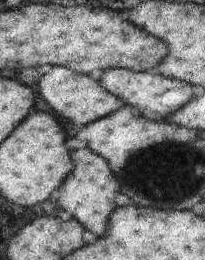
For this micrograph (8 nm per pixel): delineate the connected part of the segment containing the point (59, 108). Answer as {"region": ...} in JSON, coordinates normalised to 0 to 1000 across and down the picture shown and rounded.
{"region":[[[254,258],[244,281],[205,288],[195,312],[185,312],[185,358],[205,365],[224,404],[254,412],[254,427],[273,435],[288,458],[307,454],[317,465],[346,465],[361,485],[429,481],[429,473],[498,458],[498,450],[517,450],[517,442],[537,442],[576,427],[585,412],[610,408],[595,381],[576,381],[566,365],[537,365],[517,342],[498,342],[429,288],[361,281],[322,258]]]}

